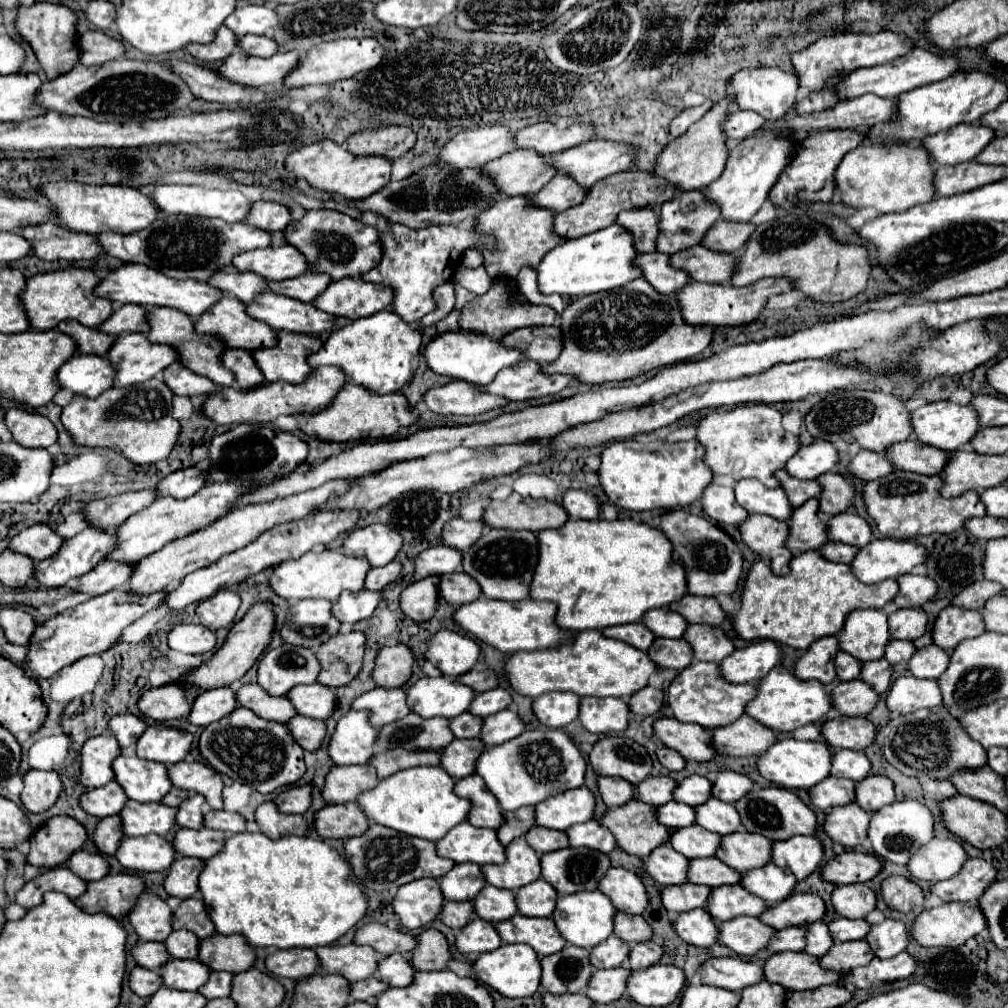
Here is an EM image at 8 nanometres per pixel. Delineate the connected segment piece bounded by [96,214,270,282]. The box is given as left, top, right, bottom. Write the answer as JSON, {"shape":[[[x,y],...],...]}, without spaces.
{"shape":[[[162,214],[148,228],[140,232],[134,232],[128,236],[102,232],[96,236],[96,242],[102,246],[106,254],[122,262],[140,262],[178,280],[196,276],[192,280],[206,282],[208,276],[212,276],[214,272],[230,264],[232,254],[264,248],[270,244],[270,236],[268,232],[256,230],[254,226],[248,226],[246,222],[228,224],[216,218],[184,218],[182,214],[164,218]]]}

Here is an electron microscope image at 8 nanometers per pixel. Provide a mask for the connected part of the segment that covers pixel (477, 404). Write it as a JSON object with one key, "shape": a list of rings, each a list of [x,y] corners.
{"shape":[[[450,382],[428,390],[422,400],[434,414],[482,414],[508,404],[504,398],[476,394],[476,390],[480,390],[480,386],[468,386],[468,382]]]}

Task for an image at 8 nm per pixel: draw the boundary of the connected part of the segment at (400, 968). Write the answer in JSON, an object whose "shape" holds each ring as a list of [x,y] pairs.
{"shape":[[[392,954],[384,960],[380,960],[378,972],[374,974],[382,982],[388,982],[388,986],[408,986],[414,980],[414,966],[410,958],[404,954]]]}

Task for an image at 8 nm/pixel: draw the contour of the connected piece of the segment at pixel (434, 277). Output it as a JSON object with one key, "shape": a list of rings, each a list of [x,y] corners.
{"shape":[[[468,218],[459,225],[432,225],[422,230],[412,230],[402,224],[388,222],[390,232],[380,234],[382,258],[366,274],[360,276],[364,282],[380,282],[394,292],[392,310],[408,324],[418,322],[422,316],[434,310],[432,290],[444,282],[450,282],[458,266],[458,258],[468,248],[490,248],[494,250],[494,240],[484,233],[473,230],[474,218]]]}

